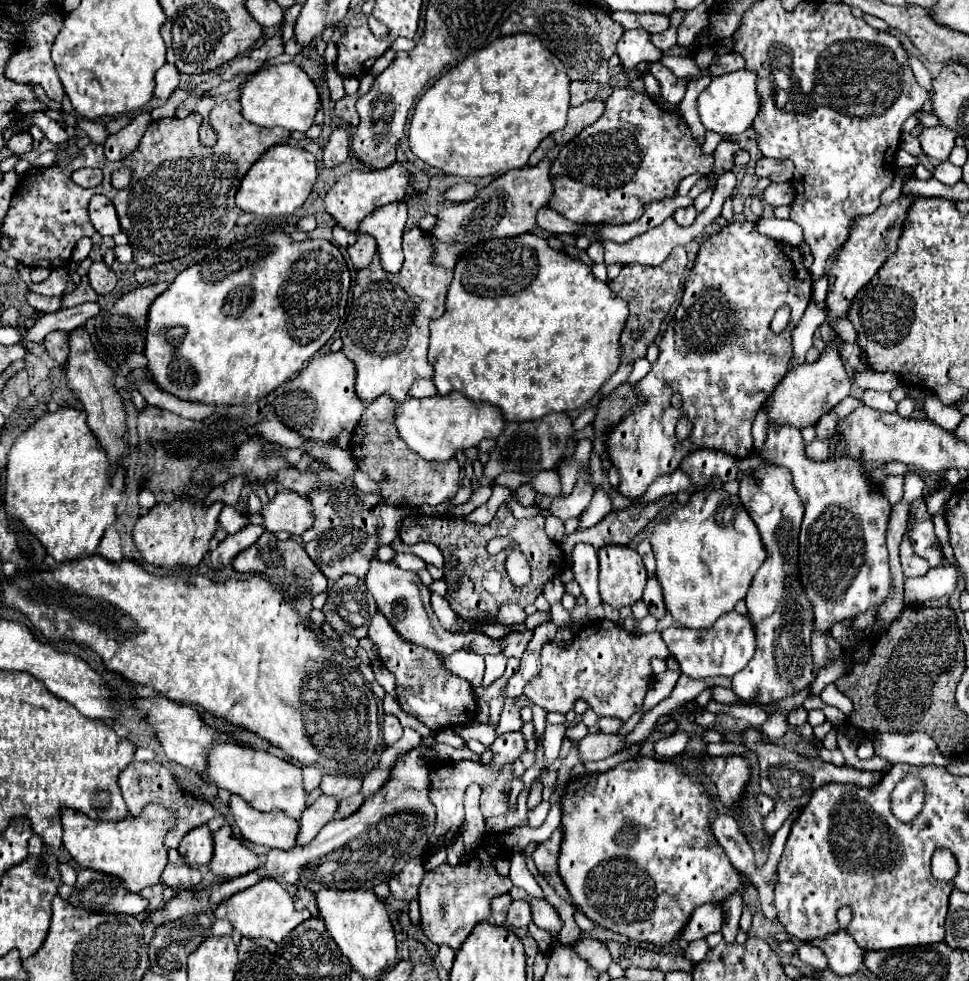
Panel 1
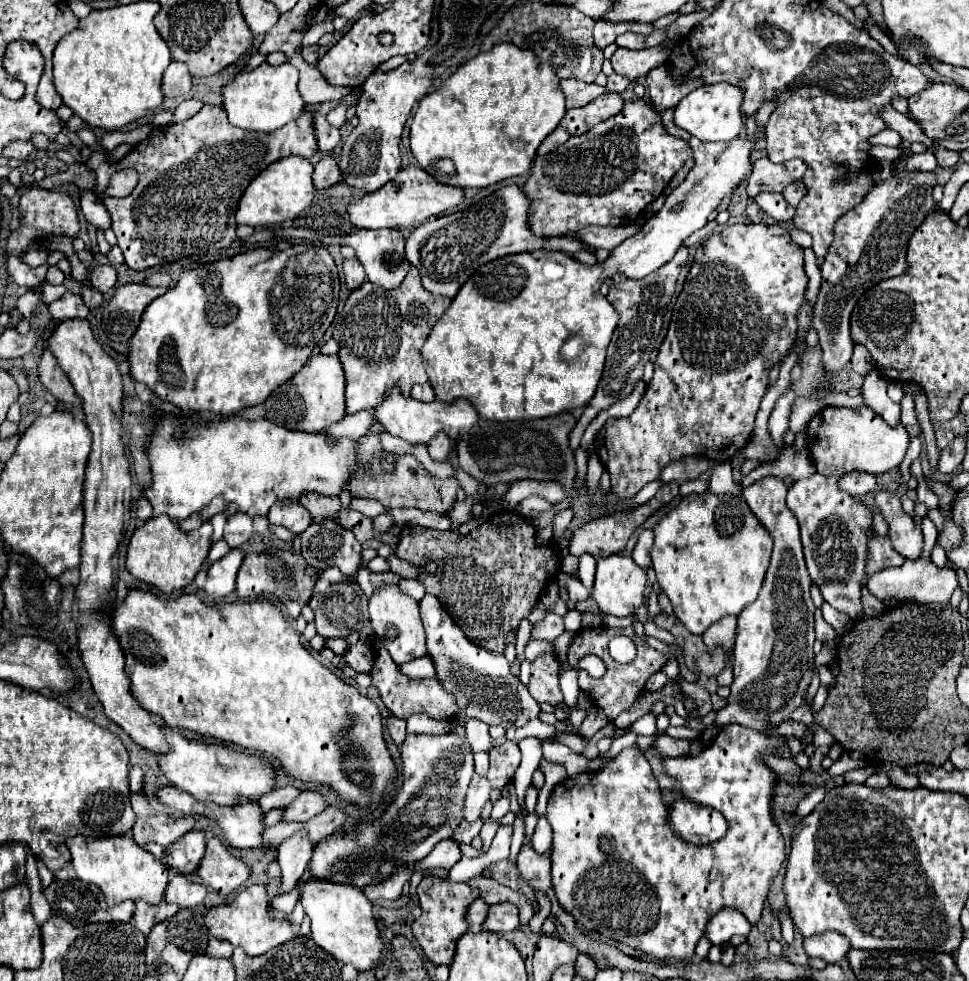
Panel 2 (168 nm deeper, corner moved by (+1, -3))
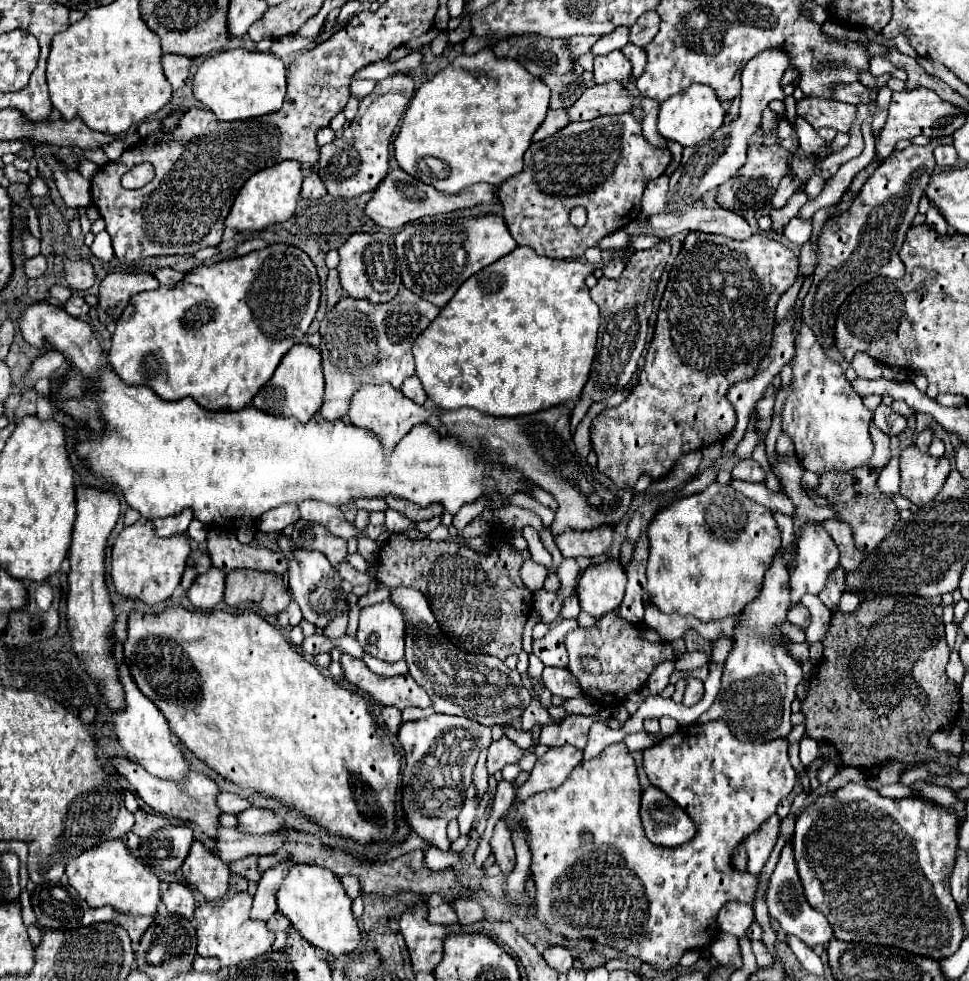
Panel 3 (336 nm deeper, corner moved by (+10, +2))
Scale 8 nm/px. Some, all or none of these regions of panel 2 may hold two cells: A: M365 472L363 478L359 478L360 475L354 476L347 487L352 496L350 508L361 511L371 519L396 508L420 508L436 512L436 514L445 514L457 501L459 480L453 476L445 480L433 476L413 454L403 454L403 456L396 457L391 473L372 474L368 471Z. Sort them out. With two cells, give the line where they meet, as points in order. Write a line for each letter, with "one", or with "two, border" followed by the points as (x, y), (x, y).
A: two, border (352, 497), (360, 496), (376, 499), (386, 510)

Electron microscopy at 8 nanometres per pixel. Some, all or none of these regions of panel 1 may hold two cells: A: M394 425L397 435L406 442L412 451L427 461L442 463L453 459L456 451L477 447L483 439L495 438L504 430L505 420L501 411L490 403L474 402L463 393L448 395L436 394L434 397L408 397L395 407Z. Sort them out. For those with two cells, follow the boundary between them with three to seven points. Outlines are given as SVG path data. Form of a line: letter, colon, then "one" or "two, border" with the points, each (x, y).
A: one

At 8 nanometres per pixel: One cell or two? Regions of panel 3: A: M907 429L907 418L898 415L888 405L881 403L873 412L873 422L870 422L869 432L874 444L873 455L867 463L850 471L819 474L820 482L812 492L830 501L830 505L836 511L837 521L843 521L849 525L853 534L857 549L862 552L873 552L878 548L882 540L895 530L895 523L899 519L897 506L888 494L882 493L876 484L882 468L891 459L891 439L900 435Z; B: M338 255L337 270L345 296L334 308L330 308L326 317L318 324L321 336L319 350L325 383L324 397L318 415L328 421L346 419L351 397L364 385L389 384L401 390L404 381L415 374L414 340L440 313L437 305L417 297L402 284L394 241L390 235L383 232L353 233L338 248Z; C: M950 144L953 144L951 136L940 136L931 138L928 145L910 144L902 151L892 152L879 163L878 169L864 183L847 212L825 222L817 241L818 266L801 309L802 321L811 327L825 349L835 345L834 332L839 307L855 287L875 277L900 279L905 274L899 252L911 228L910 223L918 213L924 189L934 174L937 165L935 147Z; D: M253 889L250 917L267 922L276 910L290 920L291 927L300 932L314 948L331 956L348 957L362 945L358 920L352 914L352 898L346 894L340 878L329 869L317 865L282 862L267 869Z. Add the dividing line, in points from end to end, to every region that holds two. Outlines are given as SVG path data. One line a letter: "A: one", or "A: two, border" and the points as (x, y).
A: two, border (872, 422), (882, 431), (891, 438)
B: two, border (401, 283), (395, 297), (381, 303), (372, 303), (362, 298), (345, 296)
C: one
D: two, border (291, 864), (276, 891), (277, 909)

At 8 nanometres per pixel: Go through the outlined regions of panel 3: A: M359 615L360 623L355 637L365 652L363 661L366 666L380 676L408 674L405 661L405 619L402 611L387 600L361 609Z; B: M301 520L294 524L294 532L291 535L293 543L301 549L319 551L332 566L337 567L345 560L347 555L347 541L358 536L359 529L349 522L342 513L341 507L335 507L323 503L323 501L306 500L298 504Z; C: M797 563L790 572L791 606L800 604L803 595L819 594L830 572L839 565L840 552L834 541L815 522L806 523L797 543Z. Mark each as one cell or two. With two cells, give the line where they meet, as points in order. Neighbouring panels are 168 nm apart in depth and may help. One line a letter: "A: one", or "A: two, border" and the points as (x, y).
A: two, border (365, 654), (370, 654), (385, 662), (395, 662), (402, 657), (404, 658)
B: two, border (301, 520), (318, 522), (345, 540)
C: one

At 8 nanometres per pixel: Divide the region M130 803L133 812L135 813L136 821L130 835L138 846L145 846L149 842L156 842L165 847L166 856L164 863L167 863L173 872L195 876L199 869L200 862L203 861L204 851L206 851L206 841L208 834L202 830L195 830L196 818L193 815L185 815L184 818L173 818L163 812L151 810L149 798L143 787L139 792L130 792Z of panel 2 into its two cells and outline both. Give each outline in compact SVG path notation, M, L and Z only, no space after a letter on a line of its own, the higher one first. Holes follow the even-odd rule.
M143 787L139 792L130 792L130 803L136 817L130 835L138 846L143 847L149 842L156 842L163 847L171 846L172 842L195 829L196 818L193 815L173 818L163 812L151 810L149 798Z
M190 830L179 840L172 842L171 846L165 847L167 853L164 863L167 863L173 872L195 876L200 862L203 861L207 836L202 830Z

